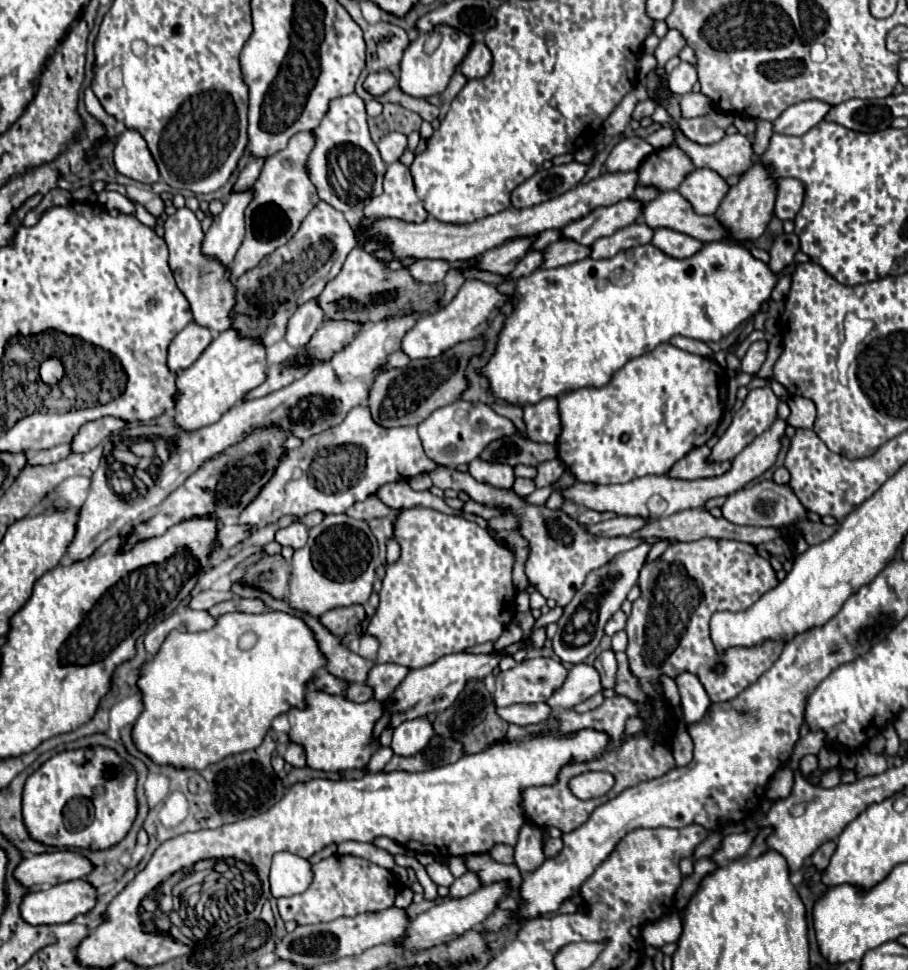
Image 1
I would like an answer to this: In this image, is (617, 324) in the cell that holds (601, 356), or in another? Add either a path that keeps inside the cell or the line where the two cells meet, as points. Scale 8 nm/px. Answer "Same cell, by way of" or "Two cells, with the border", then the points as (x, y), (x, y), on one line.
Same cell, by way of (602, 344)

